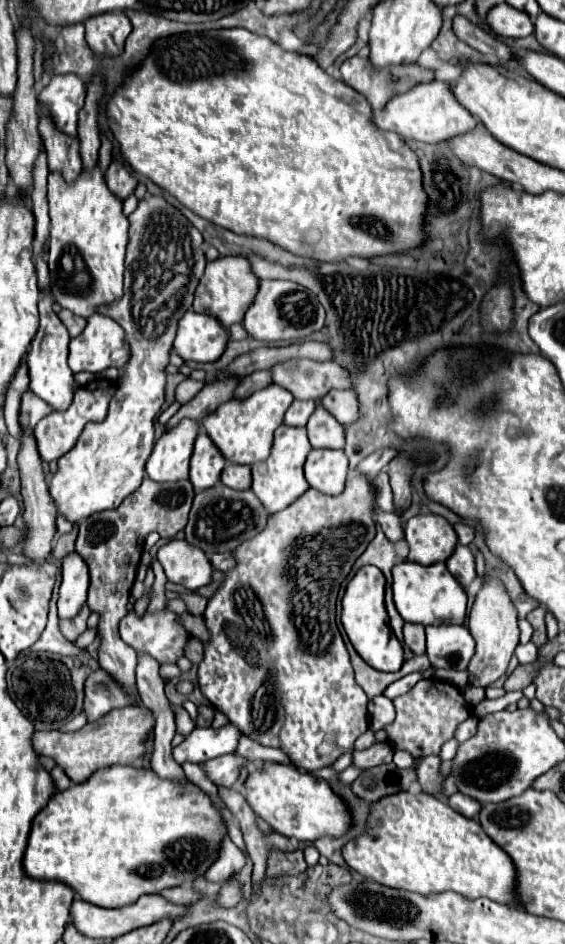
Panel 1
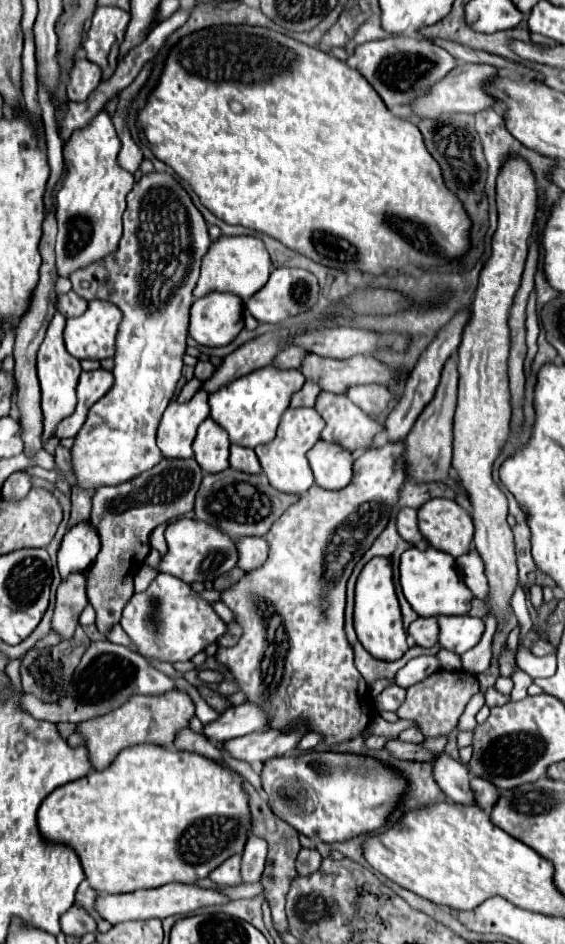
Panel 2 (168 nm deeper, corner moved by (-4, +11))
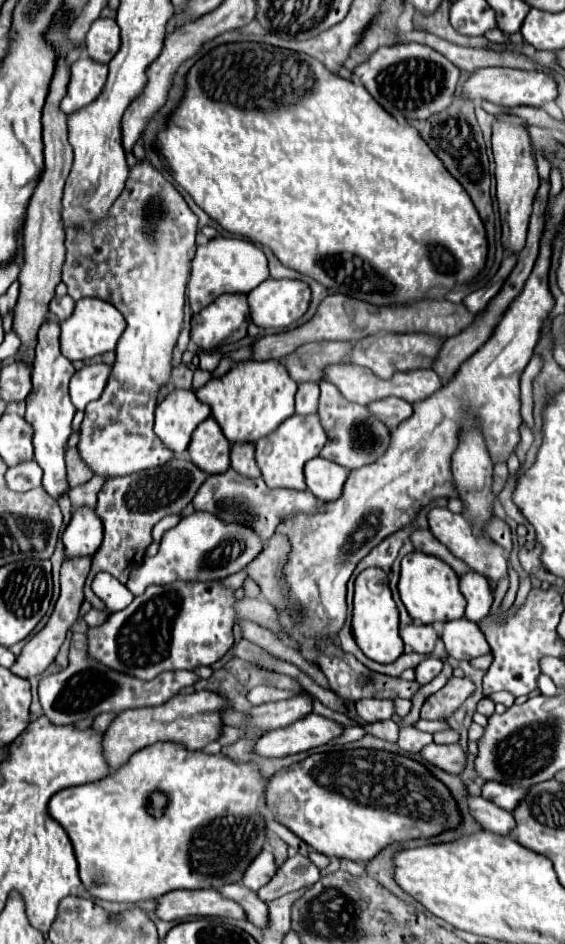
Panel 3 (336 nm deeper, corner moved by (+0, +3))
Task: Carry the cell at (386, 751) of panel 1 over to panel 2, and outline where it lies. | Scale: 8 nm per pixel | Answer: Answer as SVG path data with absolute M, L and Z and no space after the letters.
M391 739L385 743L385 749L395 757L395 759L407 759L407 761L433 761L435 755L431 755L427 749L421 745L413 743L403 743L399 739Z

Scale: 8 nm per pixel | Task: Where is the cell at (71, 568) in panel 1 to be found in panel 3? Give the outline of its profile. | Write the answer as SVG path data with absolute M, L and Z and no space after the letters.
M79 507L73 511L71 523L63 533L65 555L67 557L85 557L95 555L103 539L103 523L91 507Z

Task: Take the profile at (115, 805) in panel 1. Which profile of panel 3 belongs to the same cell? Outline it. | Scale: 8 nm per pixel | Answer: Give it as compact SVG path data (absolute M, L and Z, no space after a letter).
M155 743L151 747L145 747L137 751L129 763L125 763L117 775L109 775L101 781L79 785L79 787L67 787L51 797L51 817L65 829L69 835L75 857L79 863L79 877L89 891L91 897L95 899L105 899L105 901L117 901L117 903L137 903L137 901L147 901L147 899L157 899L169 891L175 889L207 889L207 887L223 887L227 883L239 883L243 879L245 869L251 865L251 861L261 853L261 849L267 843L265 835L265 819L259 809L259 799L265 795L267 781L259 773L259 765L255 763L239 763L229 759L227 755L219 753L203 753L203 751L189 751L181 743Z

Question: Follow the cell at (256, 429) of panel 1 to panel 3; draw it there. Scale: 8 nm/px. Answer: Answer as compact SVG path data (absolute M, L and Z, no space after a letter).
M251 359L251 361L239 361L223 377L211 379L203 387L199 387L195 395L211 407L211 413L221 425L223 435L231 443L241 443L241 441L255 443L267 433L273 433L273 429L277 429L277 425L281 425L285 417L291 417L295 413L293 405L295 391L297 383L289 377L281 361Z

